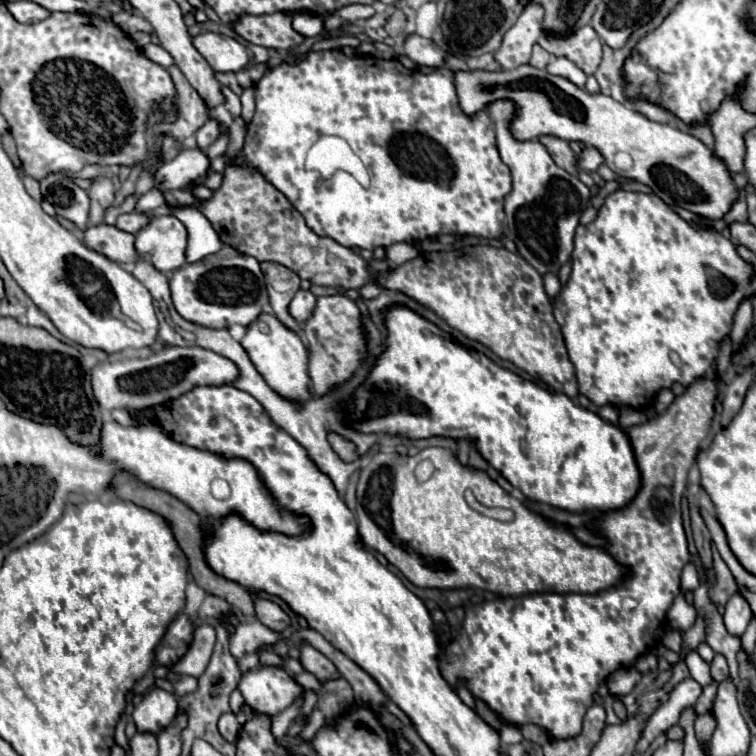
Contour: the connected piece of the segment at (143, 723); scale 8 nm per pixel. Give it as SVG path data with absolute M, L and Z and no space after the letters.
M156 688L152 690L132 712L132 720L138 732L160 734L166 730L176 716L176 696Z

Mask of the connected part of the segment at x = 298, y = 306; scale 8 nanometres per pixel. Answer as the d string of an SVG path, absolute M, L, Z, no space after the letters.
M298 290L290 302L290 314L294 316L294 320L304 322L310 318L314 304L316 304L316 296L310 290Z

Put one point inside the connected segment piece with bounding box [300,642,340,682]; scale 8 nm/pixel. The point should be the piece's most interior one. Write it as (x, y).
(315, 661)

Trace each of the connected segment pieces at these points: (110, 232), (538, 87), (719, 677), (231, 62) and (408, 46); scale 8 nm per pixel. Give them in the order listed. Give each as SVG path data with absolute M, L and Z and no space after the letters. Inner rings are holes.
M106 224L88 226L82 232L82 242L94 252L100 252L102 256L108 256L114 262L128 262L136 258L134 236L114 226L106 226Z
M522 64L514 70L494 70L494 72L458 70L454 72L454 84L456 84L460 108L466 116L476 116L478 112L486 110L484 104L492 104L492 100L516 100L516 108L520 108L520 112L516 112L516 120L512 120L512 136L516 136L516 140L536 140L540 136L556 136L566 142L584 142L586 146L596 148L616 174L650 186L654 194L660 196L670 206L672 204L682 206L706 220L720 220L730 210L736 198L736 186L726 164L718 160L716 156L712 156L710 148L704 146L698 138L678 128L672 128L668 124L652 122L640 112L636 112L634 108L624 106L606 94L600 94L600 92L590 94L562 76L554 76L554 74L548 74L546 70L534 68L530 64ZM618 152L626 152L632 158L632 168L628 172L618 170L618 166L614 164L614 156Z
M716 654L714 660L712 660L712 664L710 664L710 668L712 668L712 678L714 678L714 682L722 682L724 678L730 676L724 654Z
M202 32L192 42L212 70L218 72L238 72L250 60L246 48L238 40L218 32Z
M410 34L404 40L404 54L418 66L442 66L444 64L444 56L438 50L438 46L432 40L422 38L418 34Z

